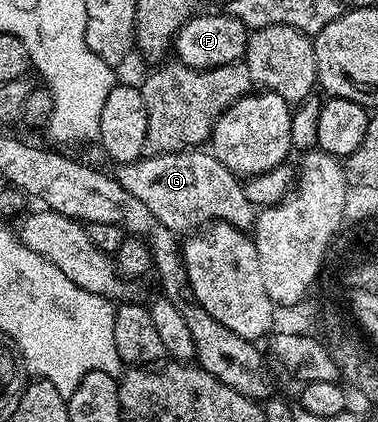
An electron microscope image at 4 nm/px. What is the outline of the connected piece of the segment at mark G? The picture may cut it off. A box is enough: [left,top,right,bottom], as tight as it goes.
[116,148,256,235]

